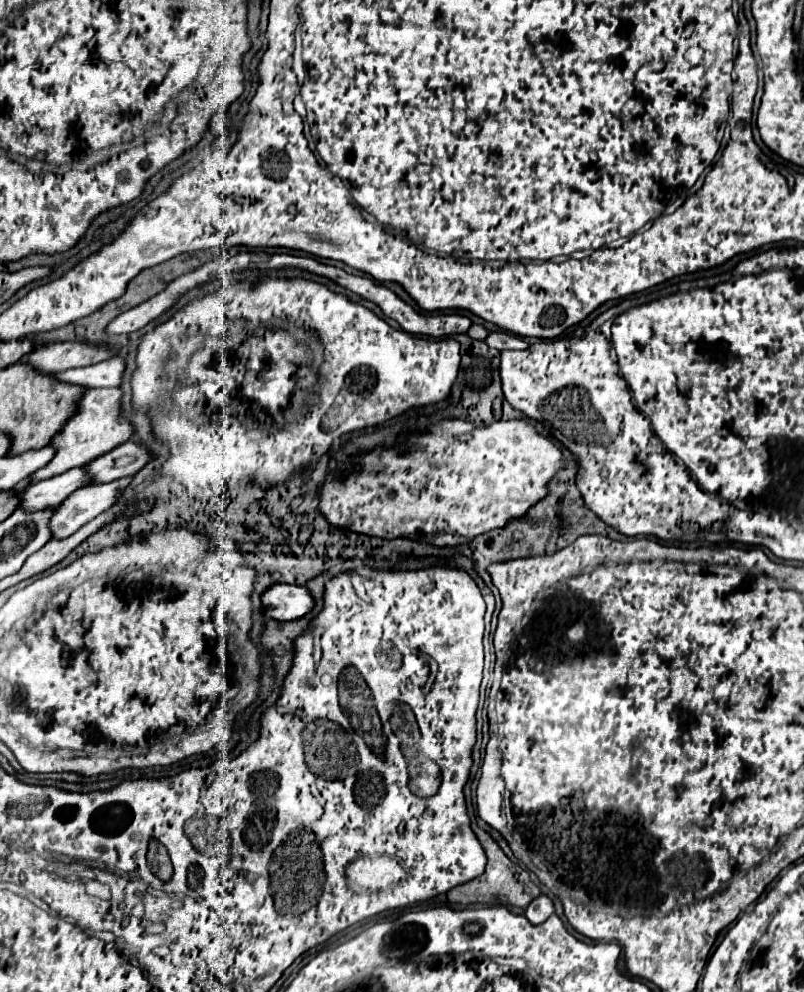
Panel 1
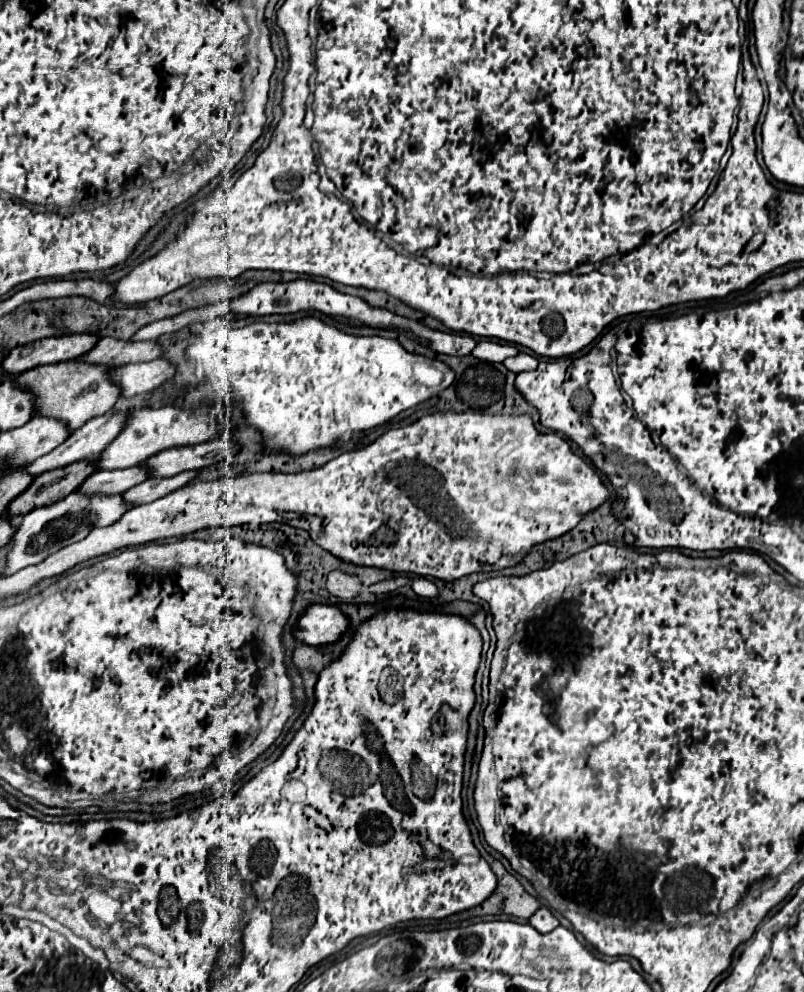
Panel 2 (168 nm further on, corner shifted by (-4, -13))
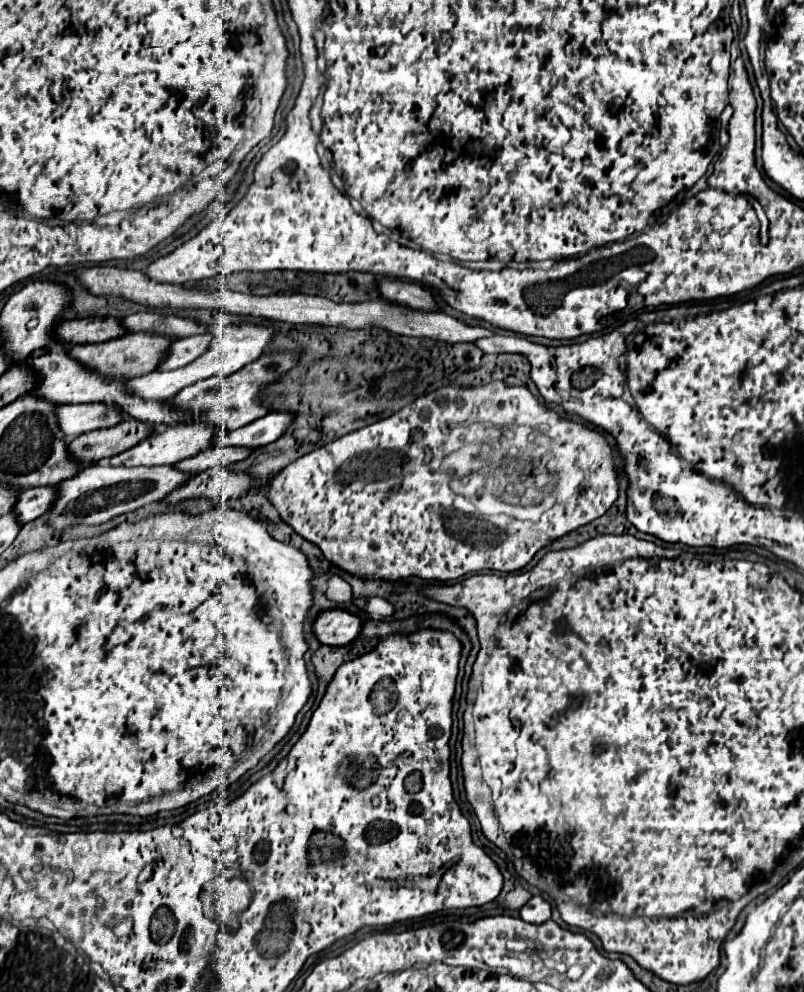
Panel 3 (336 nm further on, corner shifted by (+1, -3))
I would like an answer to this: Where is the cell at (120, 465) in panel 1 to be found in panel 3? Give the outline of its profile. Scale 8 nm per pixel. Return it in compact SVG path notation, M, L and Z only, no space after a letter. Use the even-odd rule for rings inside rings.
M270 412L260 420L254 420L248 426L242 426L238 430L228 432L226 436L216 436L214 446L242 446L242 448L258 448L268 442L274 442L282 436L282 432L288 428L292 420L292 414L284 412Z

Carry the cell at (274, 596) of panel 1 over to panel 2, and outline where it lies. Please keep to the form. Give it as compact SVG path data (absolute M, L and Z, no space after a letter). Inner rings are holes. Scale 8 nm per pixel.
M309 606L309 610L299 618L295 636L309 644L333 644L343 634L349 632L349 618L337 606Z

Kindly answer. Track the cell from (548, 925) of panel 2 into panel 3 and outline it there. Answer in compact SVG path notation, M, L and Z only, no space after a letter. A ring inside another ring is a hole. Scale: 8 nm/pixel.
M534 896L520 910L520 918L524 922L530 922L530 924L544 924L546 920L550 920L550 904L542 896Z

